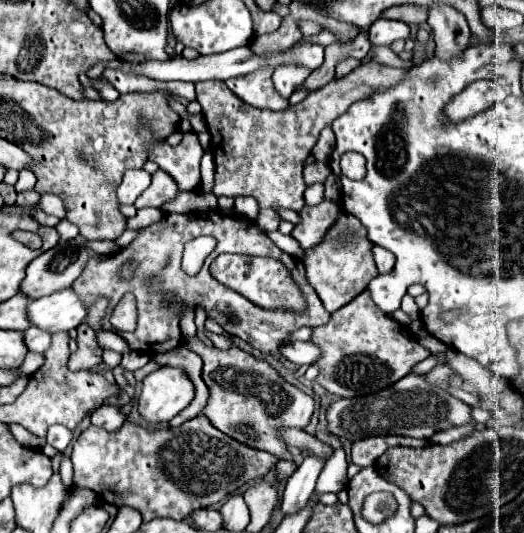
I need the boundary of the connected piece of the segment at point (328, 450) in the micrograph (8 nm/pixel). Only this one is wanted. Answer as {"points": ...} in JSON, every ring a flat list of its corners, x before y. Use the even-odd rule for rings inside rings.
{"points":[[283,426,283,428,277,428,277,436,279,436,279,440,283,440,287,446,295,446,295,448,299,448,299,450,309,450,309,454,323,452,327,458,333,454,333,448,331,448,331,446,325,446,321,440,317,440,315,436,307,434,307,432,301,430,301,428]]}

